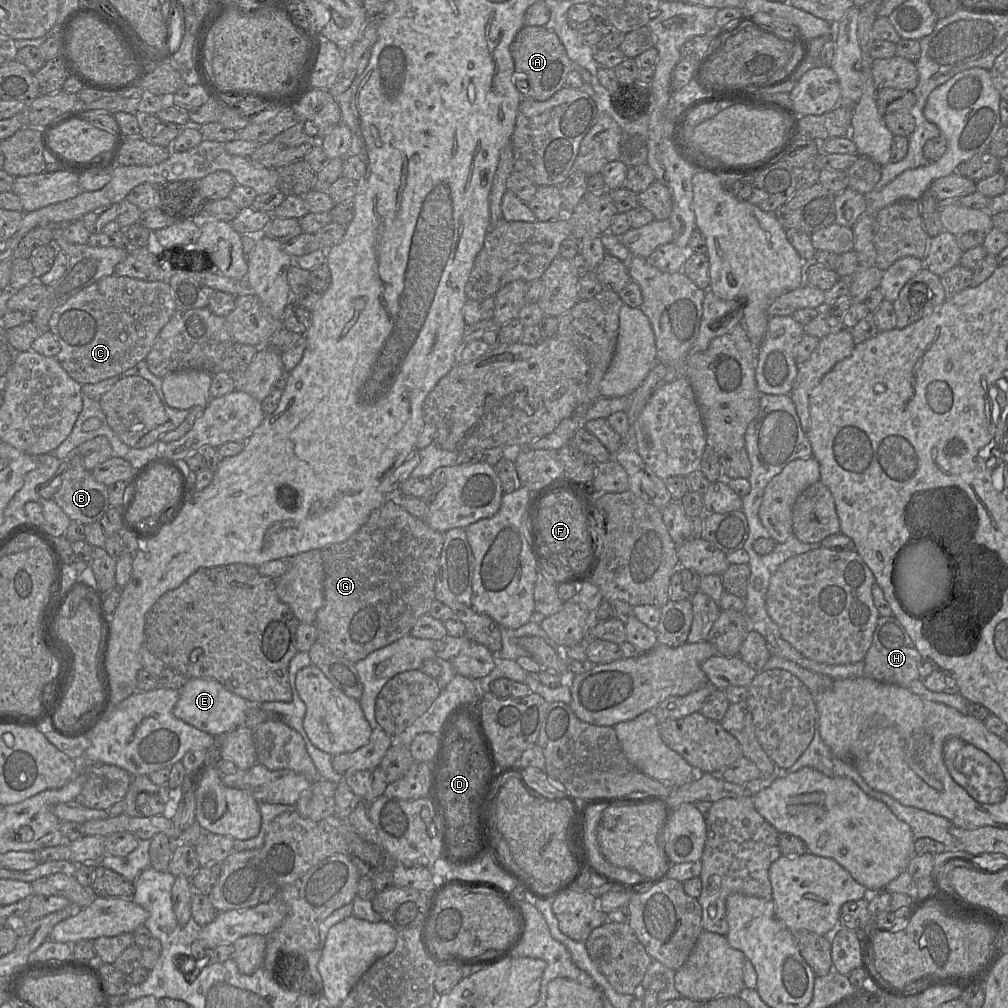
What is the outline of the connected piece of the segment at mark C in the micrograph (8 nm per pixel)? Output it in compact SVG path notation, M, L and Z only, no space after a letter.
M116 274L103 277L70 297L54 311L48 329L61 346L56 359L68 375L80 384L98 383L116 376L146 359L157 335L176 309L167 280L145 281Z

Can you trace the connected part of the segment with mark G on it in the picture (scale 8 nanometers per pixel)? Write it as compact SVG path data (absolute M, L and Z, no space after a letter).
M388 497L381 506L371 512L368 520L350 538L343 542L332 544L321 549L325 572L324 601L316 614L315 619L317 631L316 642L320 643L333 655L346 659L352 663L356 663L366 658L373 651L386 647L409 634L417 620L422 615L428 614L429 608L435 600L435 580L443 543L444 533L433 530L423 519L414 517L402 508L394 500L394 497Z

